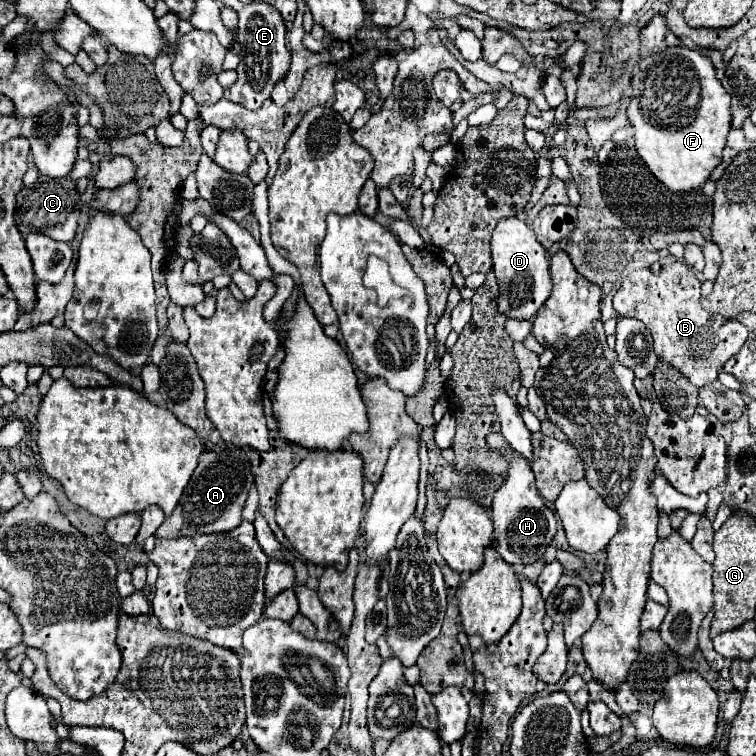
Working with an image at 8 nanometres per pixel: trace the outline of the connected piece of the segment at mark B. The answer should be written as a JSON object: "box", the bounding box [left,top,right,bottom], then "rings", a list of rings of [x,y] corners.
{"box":[614,261,748,387],"rings":[[[680,261],[662,267],[658,275],[650,269],[632,271],[614,295],[614,309],[622,317],[642,321],[652,333],[658,359],[676,365],[696,387],[706,387],[716,381],[722,365],[742,349],[748,337],[740,321],[724,319],[700,305],[700,281],[694,271]]]}

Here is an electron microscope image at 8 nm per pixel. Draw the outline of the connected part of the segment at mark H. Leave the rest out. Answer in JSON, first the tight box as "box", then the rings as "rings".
{"box":[486,433,556,565],"rings":[[[498,433],[488,435],[486,441],[490,443],[490,447],[498,449],[502,455],[512,455],[508,477],[504,479],[504,485],[496,491],[494,501],[492,501],[494,545],[498,553],[502,555],[502,559],[508,563],[522,563],[522,565],[534,563],[544,555],[546,547],[556,535],[556,517],[546,507],[544,499],[538,495],[538,489],[534,485],[534,473],[528,461],[524,461],[524,457],[520,457],[516,451],[508,449],[508,443]]]}

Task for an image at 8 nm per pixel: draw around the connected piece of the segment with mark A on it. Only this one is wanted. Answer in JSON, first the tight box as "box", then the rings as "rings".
{"box":[156,447,254,539],"rings":[[[232,447],[222,453],[204,451],[174,513],[166,517],[164,525],[156,531],[156,537],[174,539],[174,537],[194,537],[202,533],[206,535],[224,533],[236,529],[242,521],[242,509],[252,485],[254,475],[250,471],[248,455],[242,449]]]}

